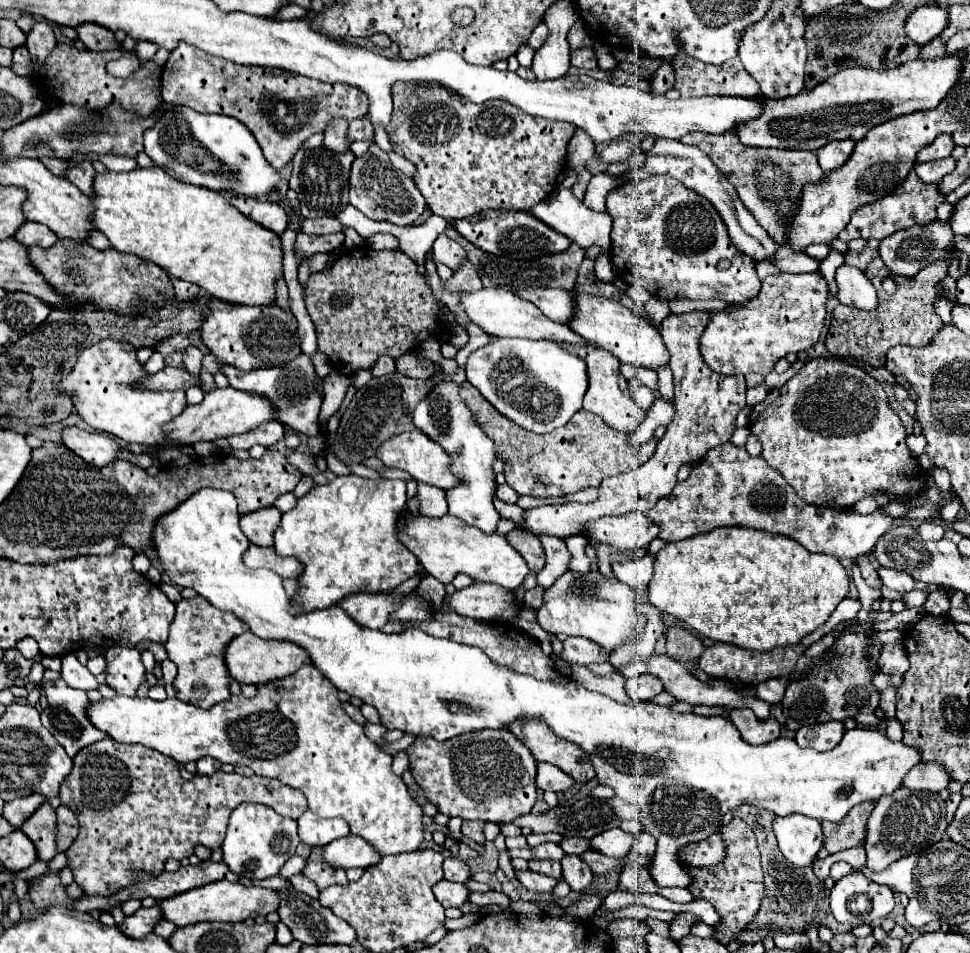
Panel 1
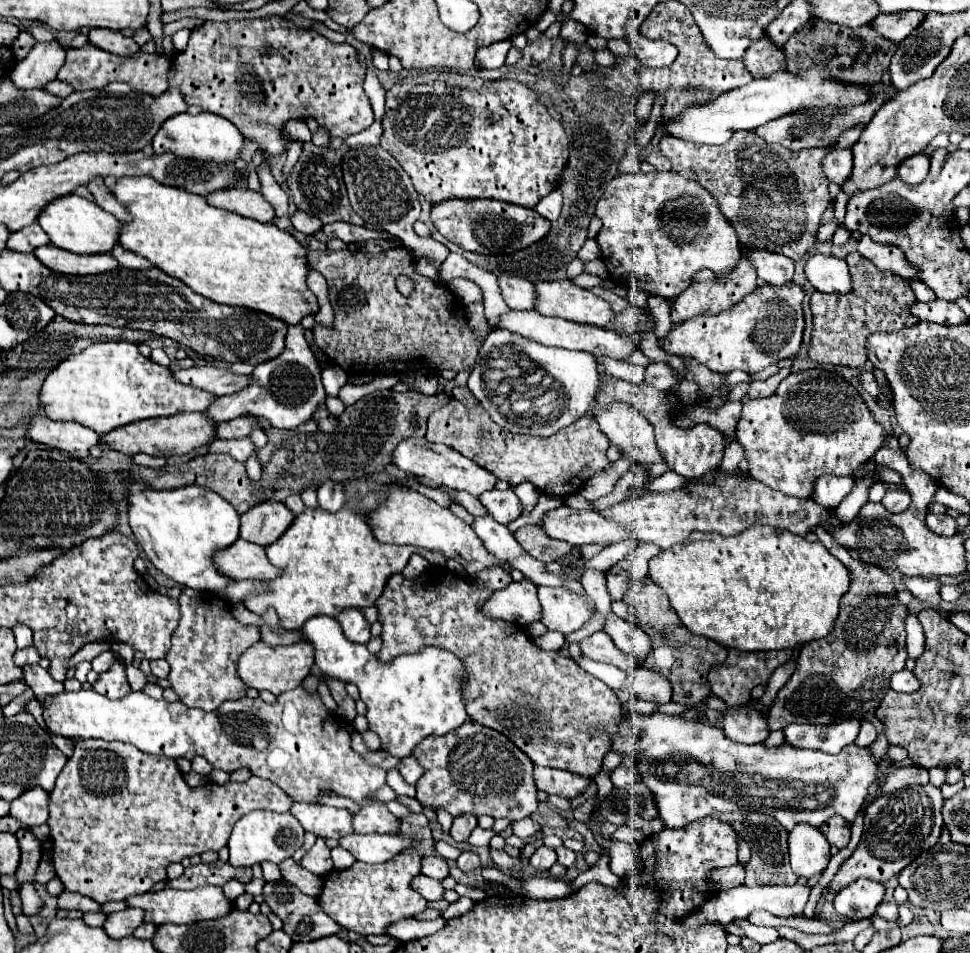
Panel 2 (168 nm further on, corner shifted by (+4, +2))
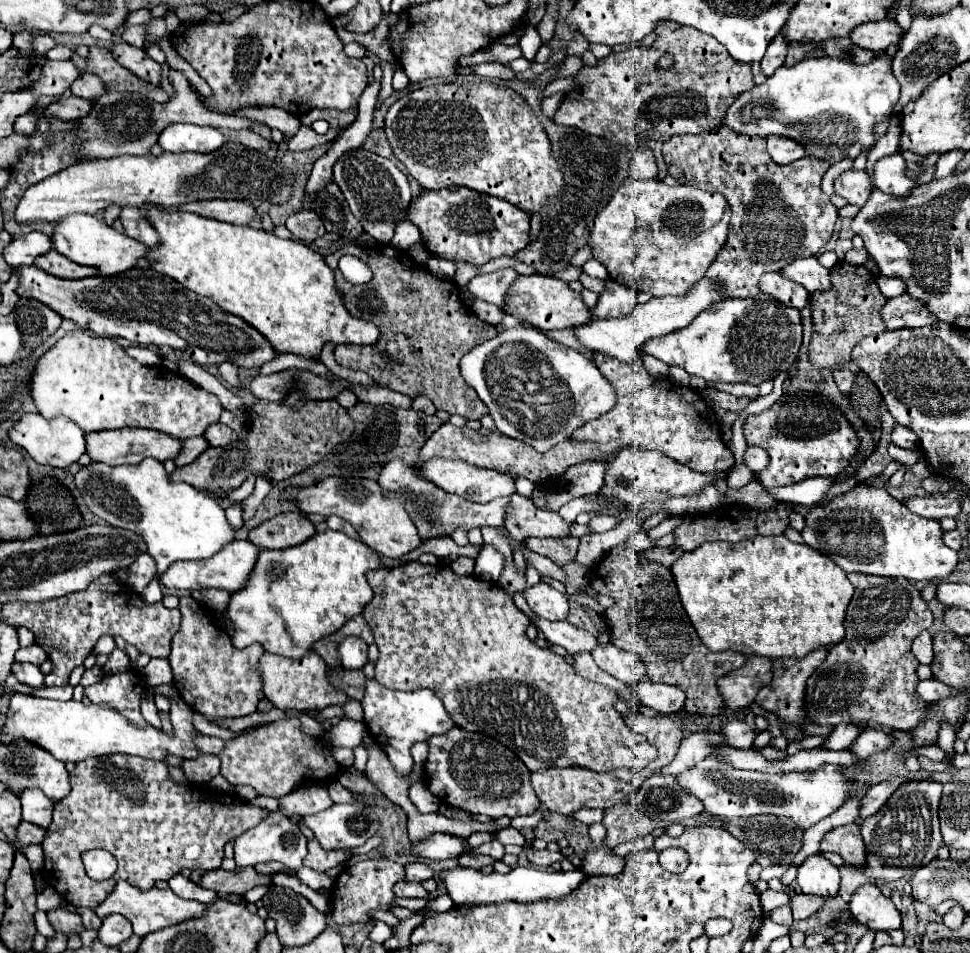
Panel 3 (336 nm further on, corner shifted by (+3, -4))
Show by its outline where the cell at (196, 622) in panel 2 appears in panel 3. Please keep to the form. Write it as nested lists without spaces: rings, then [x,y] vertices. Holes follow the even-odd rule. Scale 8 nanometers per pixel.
[[[191,596],[179,600],[179,612],[181,628],[173,636],[167,660],[173,668],[173,686],[179,690],[181,698],[211,722],[217,718],[239,718],[255,712],[259,700],[265,696],[259,674],[259,658],[263,654],[259,644],[243,650],[233,648],[231,638],[213,626],[209,610]]]

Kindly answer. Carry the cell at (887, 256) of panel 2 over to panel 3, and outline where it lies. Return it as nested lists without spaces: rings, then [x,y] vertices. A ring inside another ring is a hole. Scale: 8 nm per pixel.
[[[851,248],[851,250],[847,250],[845,252],[845,262],[847,264],[855,264],[855,266],[861,266],[865,260],[869,258],[869,254],[867,254],[867,250],[865,248],[861,248],[861,250],[855,250],[855,248]]]

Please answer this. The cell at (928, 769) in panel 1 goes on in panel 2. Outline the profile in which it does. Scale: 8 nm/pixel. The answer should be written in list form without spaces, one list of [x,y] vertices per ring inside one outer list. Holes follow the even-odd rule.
[[[906,766],[906,768],[894,770],[886,778],[886,784],[884,784],[882,792],[888,794],[888,792],[896,792],[896,790],[906,788],[906,786],[926,786],[926,784],[928,784],[928,770],[926,768]]]

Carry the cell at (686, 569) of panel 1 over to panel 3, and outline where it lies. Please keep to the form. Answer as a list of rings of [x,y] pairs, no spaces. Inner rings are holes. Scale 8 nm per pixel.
[[[753,536],[753,538],[743,538],[739,542],[707,542],[699,548],[695,548],[693,552],[685,552],[673,566],[673,576],[677,580],[677,588],[679,588],[679,596],[683,600],[683,608],[689,614],[691,624],[695,626],[701,642],[713,650],[735,650],[735,652],[743,652],[745,656],[765,656],[765,658],[783,658],[783,656],[795,656],[795,658],[803,658],[809,652],[813,652],[815,648],[821,646],[835,646],[839,644],[839,640],[843,640],[845,636],[845,610],[851,602],[853,596],[853,584],[847,580],[847,574],[827,556],[815,552],[813,548],[807,548],[805,544],[797,544],[787,540],[785,536]]]

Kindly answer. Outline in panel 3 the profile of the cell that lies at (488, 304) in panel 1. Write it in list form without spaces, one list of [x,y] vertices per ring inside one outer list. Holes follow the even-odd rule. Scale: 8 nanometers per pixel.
[[[703,276],[697,284],[693,284],[681,296],[653,298],[647,304],[637,304],[635,310],[631,312],[631,316],[627,316],[627,318],[593,320],[589,324],[575,328],[575,336],[587,350],[597,350],[597,352],[603,352],[603,354],[609,354],[609,356],[617,356],[621,362],[633,362],[641,354],[643,342],[647,342],[649,338],[665,336],[673,330],[685,328],[687,324],[691,324],[697,318],[699,312],[711,308],[713,304],[721,302],[723,298],[725,298],[725,294],[723,294],[721,282],[713,280],[709,276]]]

